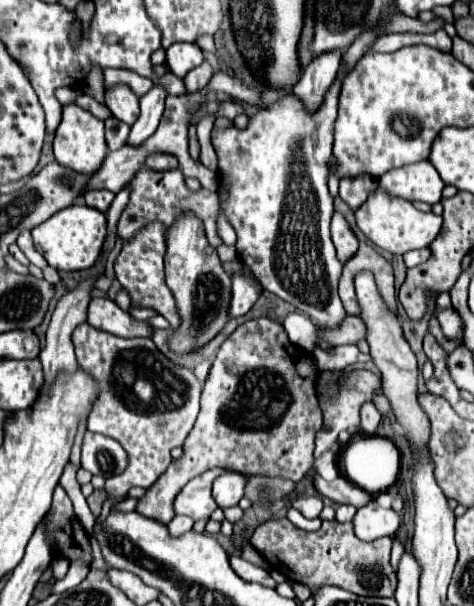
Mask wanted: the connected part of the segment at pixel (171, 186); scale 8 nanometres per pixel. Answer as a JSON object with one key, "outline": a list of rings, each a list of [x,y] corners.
{"outline":[[[141,168],[129,182],[129,206],[125,206],[125,214],[121,214],[119,224],[117,224],[117,232],[119,236],[125,240],[129,240],[137,230],[141,230],[145,224],[149,222],[163,222],[167,228],[173,224],[173,220],[183,214],[185,210],[195,212],[203,224],[205,224],[205,232],[207,232],[207,240],[211,246],[219,246],[223,244],[219,234],[217,234],[217,216],[219,216],[219,196],[217,192],[211,192],[207,188],[199,188],[197,192],[189,190],[181,170],[169,170],[169,172],[153,172],[149,168]]]}

